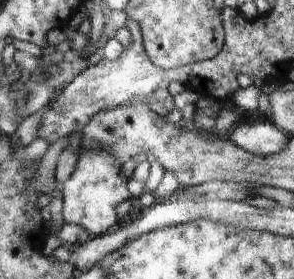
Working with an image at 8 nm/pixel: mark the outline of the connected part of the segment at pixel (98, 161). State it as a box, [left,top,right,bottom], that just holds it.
[63,149,133,237]

